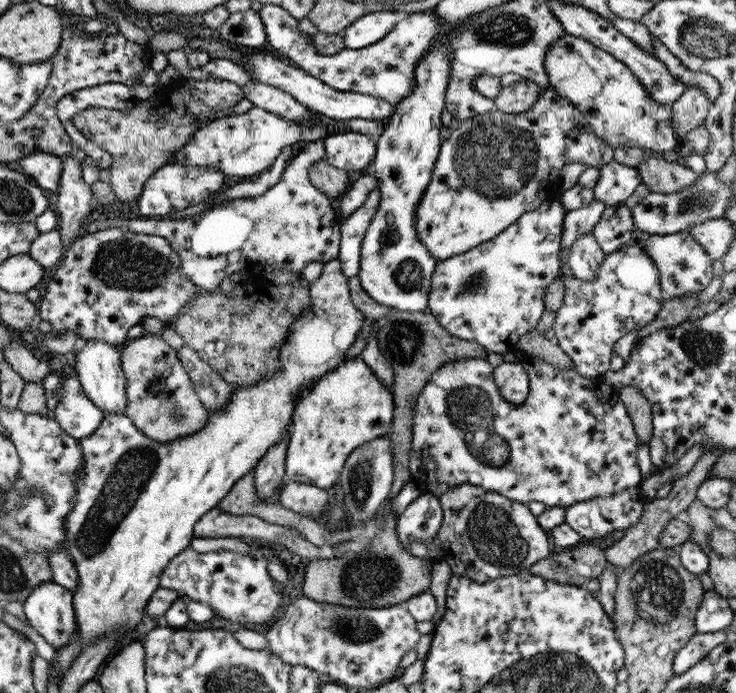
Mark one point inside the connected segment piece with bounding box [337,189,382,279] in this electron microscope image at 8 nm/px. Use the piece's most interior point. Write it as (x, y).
(353, 229)

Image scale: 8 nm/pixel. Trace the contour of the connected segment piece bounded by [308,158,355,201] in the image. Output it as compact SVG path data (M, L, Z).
M326 158L314 161L308 169L308 178L320 192L336 201L351 184L355 174L336 168Z

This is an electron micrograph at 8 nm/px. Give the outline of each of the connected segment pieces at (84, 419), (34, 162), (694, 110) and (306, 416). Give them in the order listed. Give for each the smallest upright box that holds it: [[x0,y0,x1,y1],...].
[[55,374,103,438],[19,149,64,195],[672,87,712,136],[285,358,394,491]]

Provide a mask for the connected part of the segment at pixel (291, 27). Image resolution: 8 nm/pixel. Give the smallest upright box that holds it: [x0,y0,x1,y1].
[259,4,451,106]

